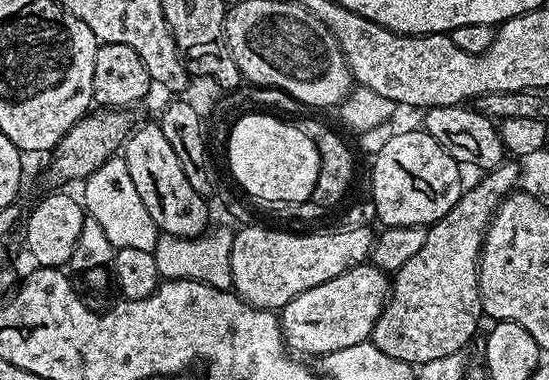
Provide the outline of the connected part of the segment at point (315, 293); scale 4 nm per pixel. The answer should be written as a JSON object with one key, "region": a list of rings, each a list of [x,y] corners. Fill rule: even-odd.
{"region":[[[370,263],[357,265],[320,286],[302,291],[281,310],[287,348],[299,355],[322,355],[368,340],[388,296],[388,274]]]}

